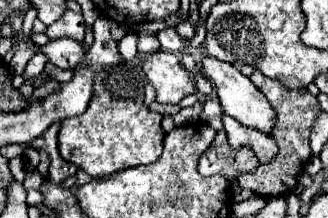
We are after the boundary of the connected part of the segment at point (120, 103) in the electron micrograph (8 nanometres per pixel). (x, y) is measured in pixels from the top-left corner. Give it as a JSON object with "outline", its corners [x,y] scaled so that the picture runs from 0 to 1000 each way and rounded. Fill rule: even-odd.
{"outline":[[[415,252],[384,298],[329,307],[293,335],[299,399],[287,399],[280,463],[262,518],[189,546],[177,601],[183,711],[256,775],[274,812],[329,803],[366,775],[451,757],[494,702],[500,610],[488,592],[494,528],[457,518],[439,482],[445,344],[433,326],[433,252]]]}

